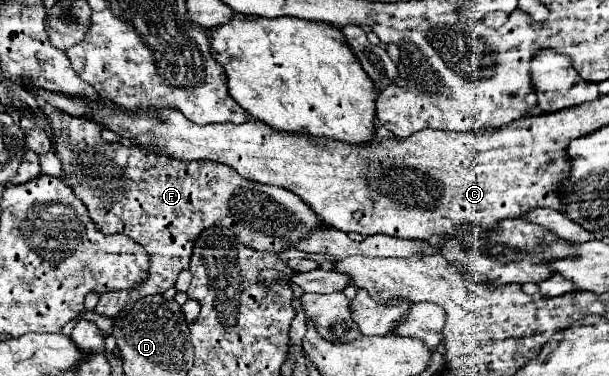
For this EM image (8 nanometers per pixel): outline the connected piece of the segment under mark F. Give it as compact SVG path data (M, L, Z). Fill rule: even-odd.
M84 121L82 129L78 127L54 127L54 147L56 155L62 159L64 165L64 183L72 187L74 195L86 205L88 215L92 217L94 225L104 233L122 233L134 239L138 245L142 245L148 253L150 259L150 271L144 283L138 283L132 289L122 289L122 291L104 291L100 295L100 301L96 305L96 313L114 317L126 307L128 303L138 301L140 297L146 295L156 295L164 293L168 287L176 283L176 277L182 269L188 269L192 247L196 237L210 225L220 223L222 227L230 227L234 235L240 237L240 241L248 247L260 249L260 251L284 251L290 247L290 243L296 243L302 235L306 235L312 227L322 223L322 219L292 191L286 191L282 187L272 187L272 185L262 185L248 181L240 177L232 167L216 161L178 161L170 159L166 155L152 155L144 149L137 147L125 147L122 143L108 143L100 137L102 127Z

